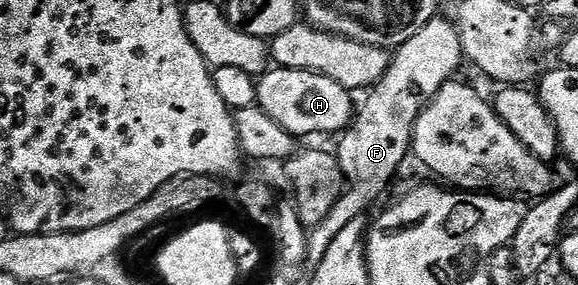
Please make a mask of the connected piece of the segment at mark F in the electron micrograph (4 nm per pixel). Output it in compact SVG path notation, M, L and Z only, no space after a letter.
M441 18L427 21L415 37L392 52L389 68L378 83L368 88L366 95L369 96L362 103L360 100L353 122L340 132L335 154L346 188L339 201L335 201L331 213L327 213L327 217L308 232L305 263L310 268L316 269L320 265L327 249L331 249L331 241L335 241L351 221L362 218L366 214L364 211L388 189L401 162L410 158L415 121L430 99L435 98L439 89L456 76L453 74L463 64L457 28L448 18Z

